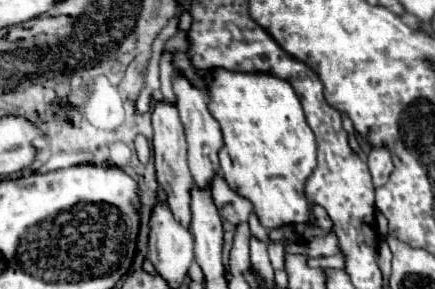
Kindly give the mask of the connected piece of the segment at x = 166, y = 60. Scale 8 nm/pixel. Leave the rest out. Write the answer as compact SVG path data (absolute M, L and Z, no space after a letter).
M163 52L161 56L161 94L165 96L165 100L173 100L173 88L171 88L171 76L173 76L173 54L171 52Z

